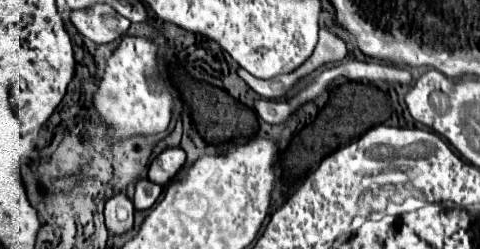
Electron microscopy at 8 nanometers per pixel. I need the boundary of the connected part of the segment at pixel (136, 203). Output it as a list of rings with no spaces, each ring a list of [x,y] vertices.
[[[141,179],[137,185],[135,185],[135,197],[133,197],[133,207],[137,211],[145,211],[145,209],[151,209],[153,203],[157,201],[157,197],[161,195],[161,187],[151,183],[149,179]]]

